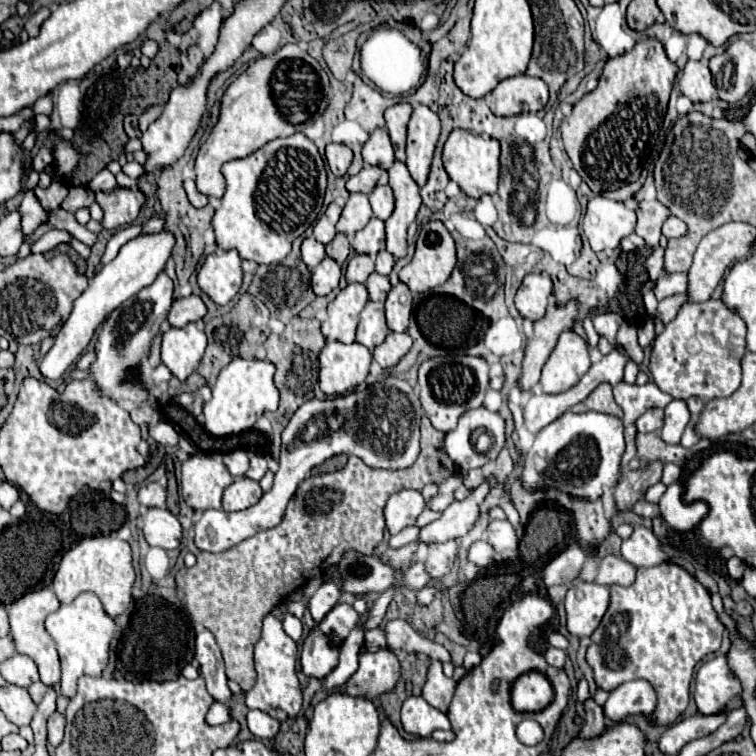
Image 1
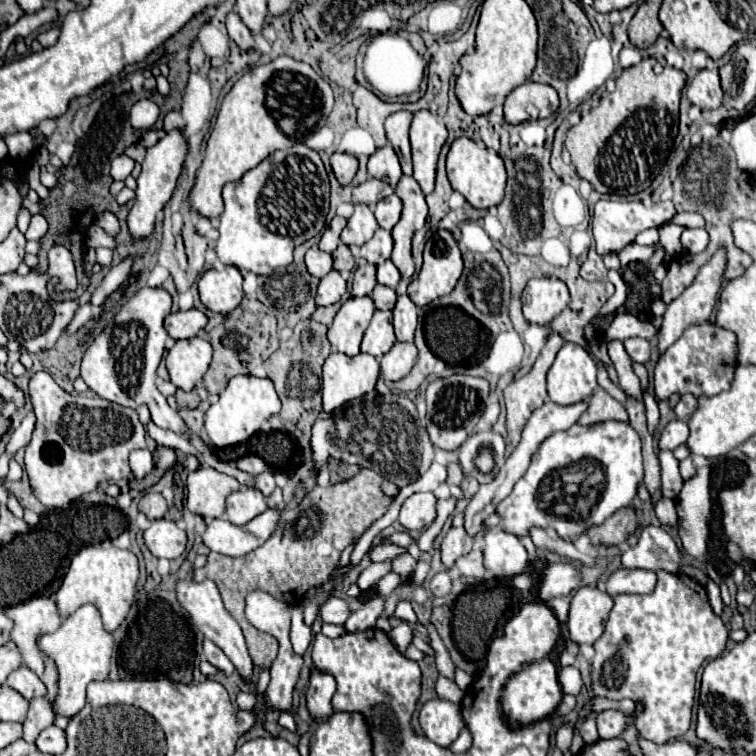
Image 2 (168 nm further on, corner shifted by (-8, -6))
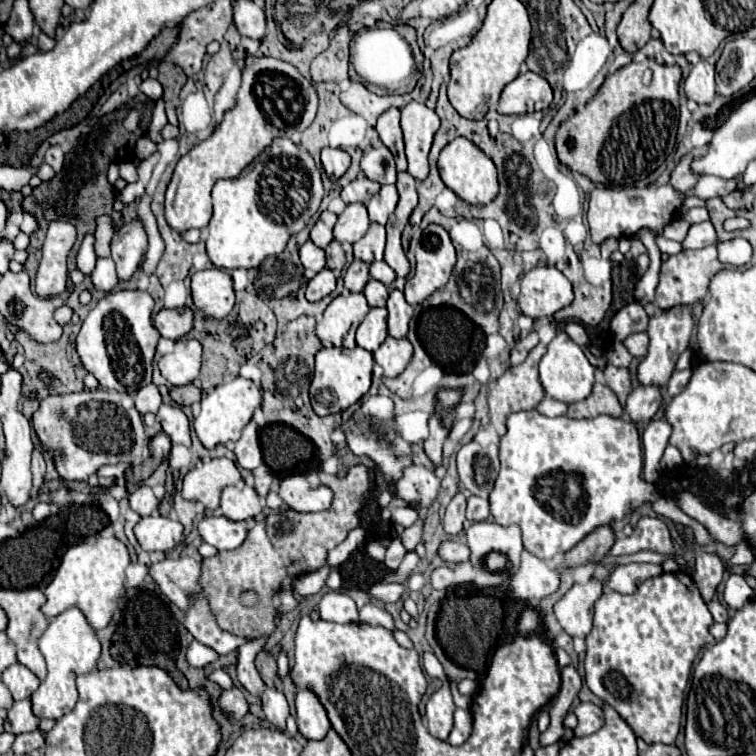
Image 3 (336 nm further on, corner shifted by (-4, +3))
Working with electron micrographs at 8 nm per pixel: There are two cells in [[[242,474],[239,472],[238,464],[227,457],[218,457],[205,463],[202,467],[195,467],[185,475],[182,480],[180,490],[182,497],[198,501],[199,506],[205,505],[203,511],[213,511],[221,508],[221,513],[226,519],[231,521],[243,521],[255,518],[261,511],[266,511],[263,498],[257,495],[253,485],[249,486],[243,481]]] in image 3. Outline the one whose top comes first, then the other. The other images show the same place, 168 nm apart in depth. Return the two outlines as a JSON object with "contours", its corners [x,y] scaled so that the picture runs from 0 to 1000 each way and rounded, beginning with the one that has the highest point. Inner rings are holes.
{"contours":[[[[288,604],[258,618],[245,628],[238,648],[241,657],[262,663],[263,669],[271,668],[269,676],[291,672],[292,651],[298,644],[320,638],[320,627],[315,614],[300,604]]],[[[324,636],[298,644],[291,657],[292,679],[306,689],[321,689],[337,685],[345,676],[352,676],[348,659],[340,655],[335,642],[329,643]]]]}

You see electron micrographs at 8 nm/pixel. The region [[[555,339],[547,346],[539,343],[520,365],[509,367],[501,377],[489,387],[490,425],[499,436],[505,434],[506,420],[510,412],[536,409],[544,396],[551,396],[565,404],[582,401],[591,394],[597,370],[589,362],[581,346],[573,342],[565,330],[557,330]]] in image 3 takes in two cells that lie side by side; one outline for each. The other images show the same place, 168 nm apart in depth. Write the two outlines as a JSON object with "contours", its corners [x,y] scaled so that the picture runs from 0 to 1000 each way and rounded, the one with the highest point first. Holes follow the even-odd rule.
{"contours":[[[[737,437],[734,448],[722,458],[722,466],[717,470],[712,481],[712,500],[716,503],[716,511],[722,524],[729,524],[737,530],[747,534],[770,530],[782,521],[788,499],[790,489],[779,479],[769,458],[758,452],[747,437]]],[[[713,454],[706,459],[704,464],[697,470],[694,478],[690,478],[688,483],[673,485],[668,492],[664,492],[663,499],[647,512],[646,526],[647,530],[647,552],[648,562],[655,567],[660,577],[668,574],[669,556],[675,545],[681,544],[700,544],[709,541],[716,529],[722,524],[718,512],[716,511],[716,503],[712,500],[712,481],[717,470],[722,466],[722,456]]]]}

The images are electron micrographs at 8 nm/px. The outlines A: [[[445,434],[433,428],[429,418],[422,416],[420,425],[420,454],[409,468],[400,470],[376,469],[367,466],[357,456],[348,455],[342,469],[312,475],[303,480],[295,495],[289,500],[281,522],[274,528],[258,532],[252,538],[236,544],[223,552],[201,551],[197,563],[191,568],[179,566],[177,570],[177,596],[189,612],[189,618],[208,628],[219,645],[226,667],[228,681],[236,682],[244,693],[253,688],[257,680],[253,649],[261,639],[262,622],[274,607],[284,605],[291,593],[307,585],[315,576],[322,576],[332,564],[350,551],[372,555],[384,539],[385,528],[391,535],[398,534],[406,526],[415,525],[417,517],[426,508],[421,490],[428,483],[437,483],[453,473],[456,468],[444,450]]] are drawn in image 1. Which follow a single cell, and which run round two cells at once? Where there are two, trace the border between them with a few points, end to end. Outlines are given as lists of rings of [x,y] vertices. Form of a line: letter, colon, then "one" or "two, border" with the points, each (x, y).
A: two, border (420, 491), (411, 488), (402, 489), (396, 491), (387, 500), (383, 510), (386, 527)

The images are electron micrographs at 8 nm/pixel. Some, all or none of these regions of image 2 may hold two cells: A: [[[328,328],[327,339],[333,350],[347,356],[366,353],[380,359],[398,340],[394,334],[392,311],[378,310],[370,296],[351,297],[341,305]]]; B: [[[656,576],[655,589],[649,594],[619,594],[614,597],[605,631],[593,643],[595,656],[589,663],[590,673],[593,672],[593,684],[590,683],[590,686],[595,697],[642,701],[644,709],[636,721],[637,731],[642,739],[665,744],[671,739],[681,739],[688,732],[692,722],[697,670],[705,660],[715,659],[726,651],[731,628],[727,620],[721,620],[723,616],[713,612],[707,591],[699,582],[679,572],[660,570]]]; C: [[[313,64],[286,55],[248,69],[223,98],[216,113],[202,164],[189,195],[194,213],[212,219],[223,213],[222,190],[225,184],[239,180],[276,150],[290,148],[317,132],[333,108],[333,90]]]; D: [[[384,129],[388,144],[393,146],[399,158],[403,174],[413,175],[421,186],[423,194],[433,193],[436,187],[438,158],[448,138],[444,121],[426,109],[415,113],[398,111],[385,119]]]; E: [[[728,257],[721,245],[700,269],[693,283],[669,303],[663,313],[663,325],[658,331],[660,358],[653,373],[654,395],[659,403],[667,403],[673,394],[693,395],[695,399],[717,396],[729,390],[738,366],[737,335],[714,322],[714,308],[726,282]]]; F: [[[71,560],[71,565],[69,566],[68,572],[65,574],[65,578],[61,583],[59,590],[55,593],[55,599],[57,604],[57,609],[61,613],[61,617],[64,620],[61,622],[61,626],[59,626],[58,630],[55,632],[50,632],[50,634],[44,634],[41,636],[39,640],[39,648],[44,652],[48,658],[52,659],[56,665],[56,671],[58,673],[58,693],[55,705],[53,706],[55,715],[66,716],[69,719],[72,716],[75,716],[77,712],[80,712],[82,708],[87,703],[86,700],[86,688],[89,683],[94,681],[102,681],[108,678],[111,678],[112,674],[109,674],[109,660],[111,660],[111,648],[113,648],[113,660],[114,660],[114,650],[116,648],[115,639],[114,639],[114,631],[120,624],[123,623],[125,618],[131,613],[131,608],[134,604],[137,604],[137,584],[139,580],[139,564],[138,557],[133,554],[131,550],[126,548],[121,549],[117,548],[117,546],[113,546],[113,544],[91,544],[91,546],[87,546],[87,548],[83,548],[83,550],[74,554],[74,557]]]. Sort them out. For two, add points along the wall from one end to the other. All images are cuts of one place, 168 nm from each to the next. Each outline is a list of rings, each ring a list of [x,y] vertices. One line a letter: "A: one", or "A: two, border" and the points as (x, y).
A: two, border (375, 308), (360, 341), (360, 352)
B: one
C: one
D: two, border (414, 113), (409, 127), (413, 174)
E: two, border (712, 318), (692, 323), (662, 353)
F: two, border (63, 618), (80, 605), (91, 602), (98, 610), (102, 624), (113, 633)

